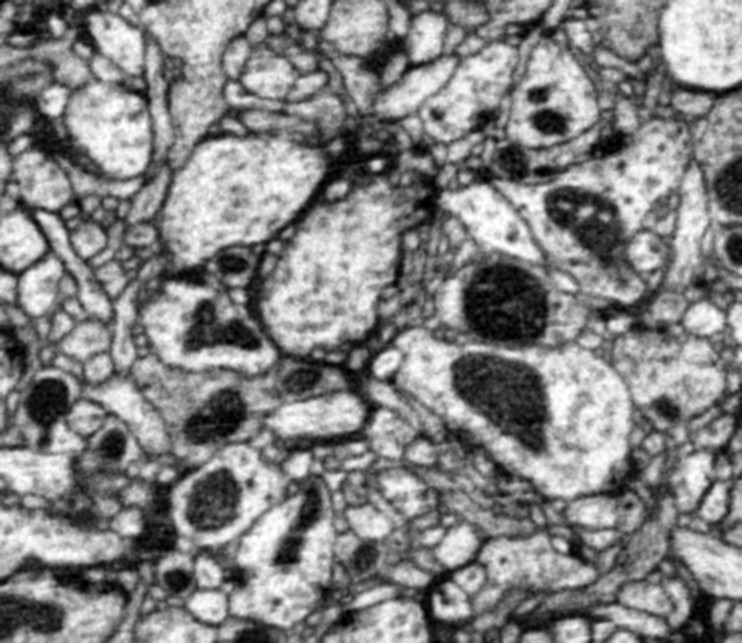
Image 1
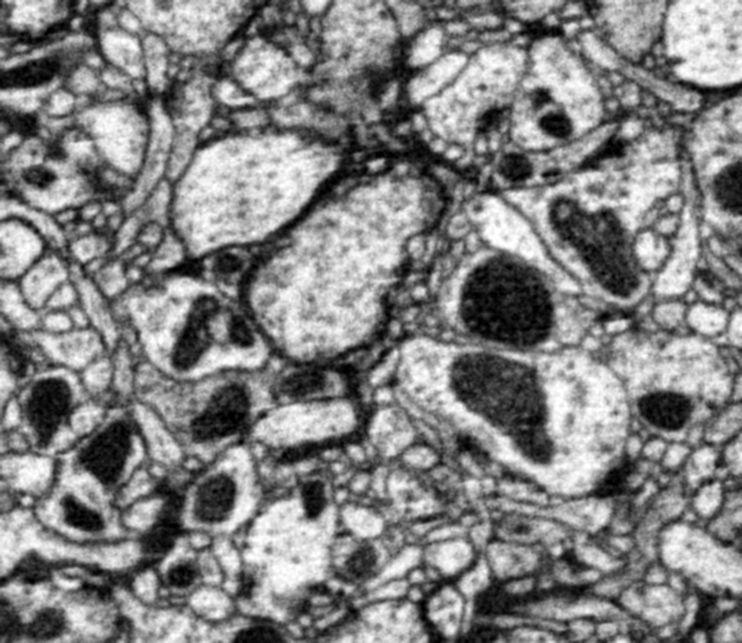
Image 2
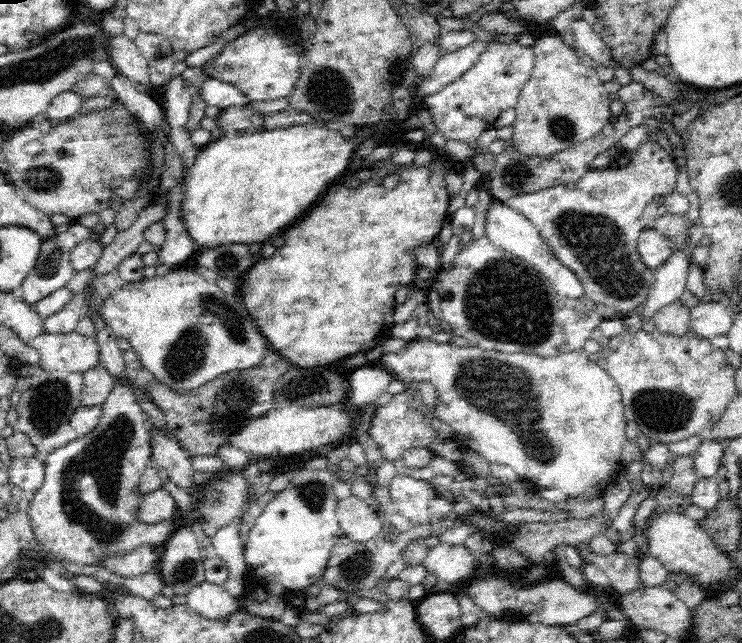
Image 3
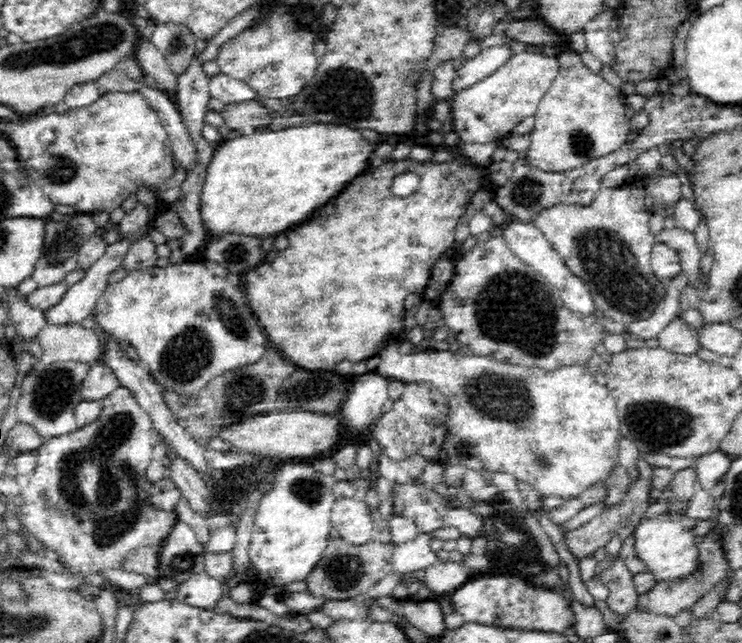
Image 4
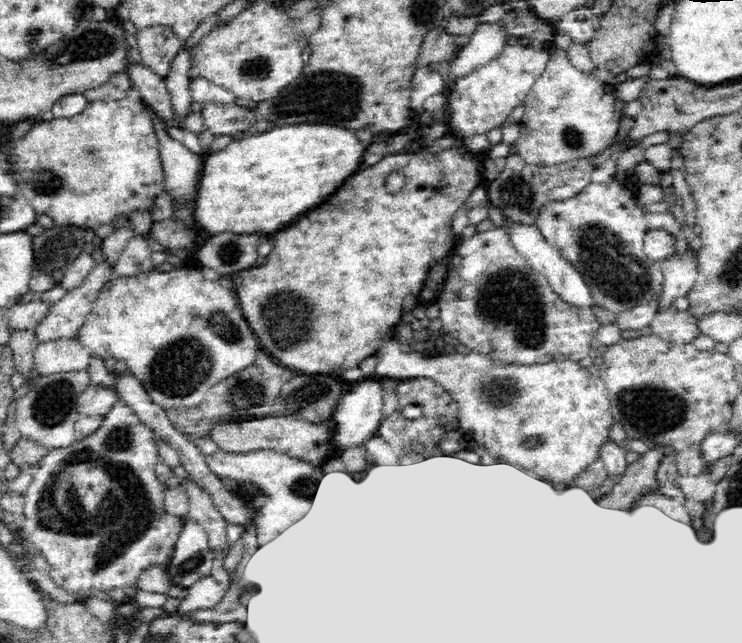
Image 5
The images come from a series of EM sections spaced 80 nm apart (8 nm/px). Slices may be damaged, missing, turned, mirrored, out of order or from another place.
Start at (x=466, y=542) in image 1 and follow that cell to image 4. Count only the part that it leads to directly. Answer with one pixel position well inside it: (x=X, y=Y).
(x=443, y=577)

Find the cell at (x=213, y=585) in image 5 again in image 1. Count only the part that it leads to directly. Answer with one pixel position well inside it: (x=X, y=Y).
(x=211, y=607)

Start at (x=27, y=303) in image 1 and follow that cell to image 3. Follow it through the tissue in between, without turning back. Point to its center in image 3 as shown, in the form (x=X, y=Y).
(x=53, y=270)

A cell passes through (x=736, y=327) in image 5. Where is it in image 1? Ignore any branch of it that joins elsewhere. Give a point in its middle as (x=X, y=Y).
(x=702, y=318)

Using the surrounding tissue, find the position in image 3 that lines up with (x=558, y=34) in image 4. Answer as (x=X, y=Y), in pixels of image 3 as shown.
(x=540, y=24)

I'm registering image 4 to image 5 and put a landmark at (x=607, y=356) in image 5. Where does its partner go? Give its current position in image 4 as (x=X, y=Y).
(x=611, y=368)

